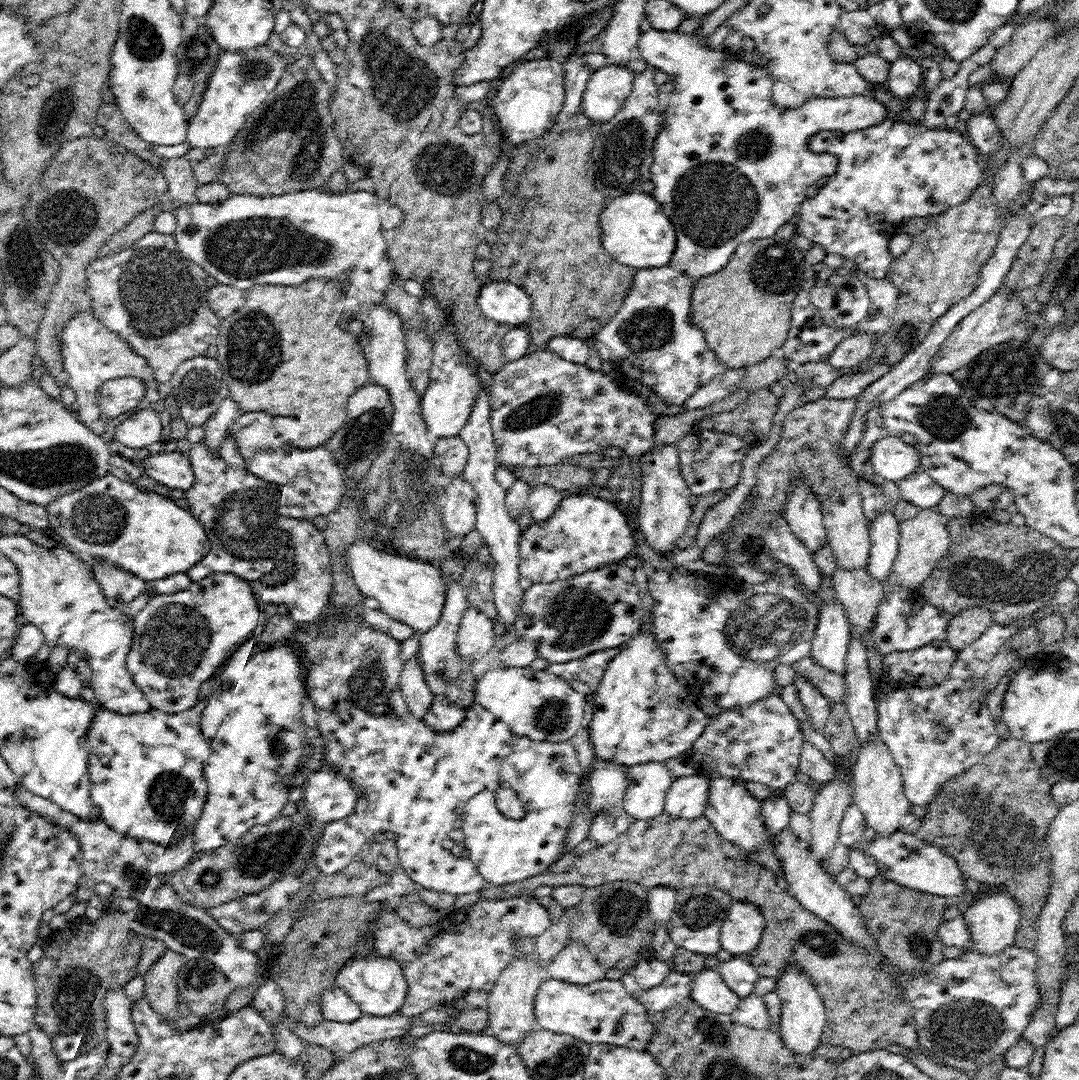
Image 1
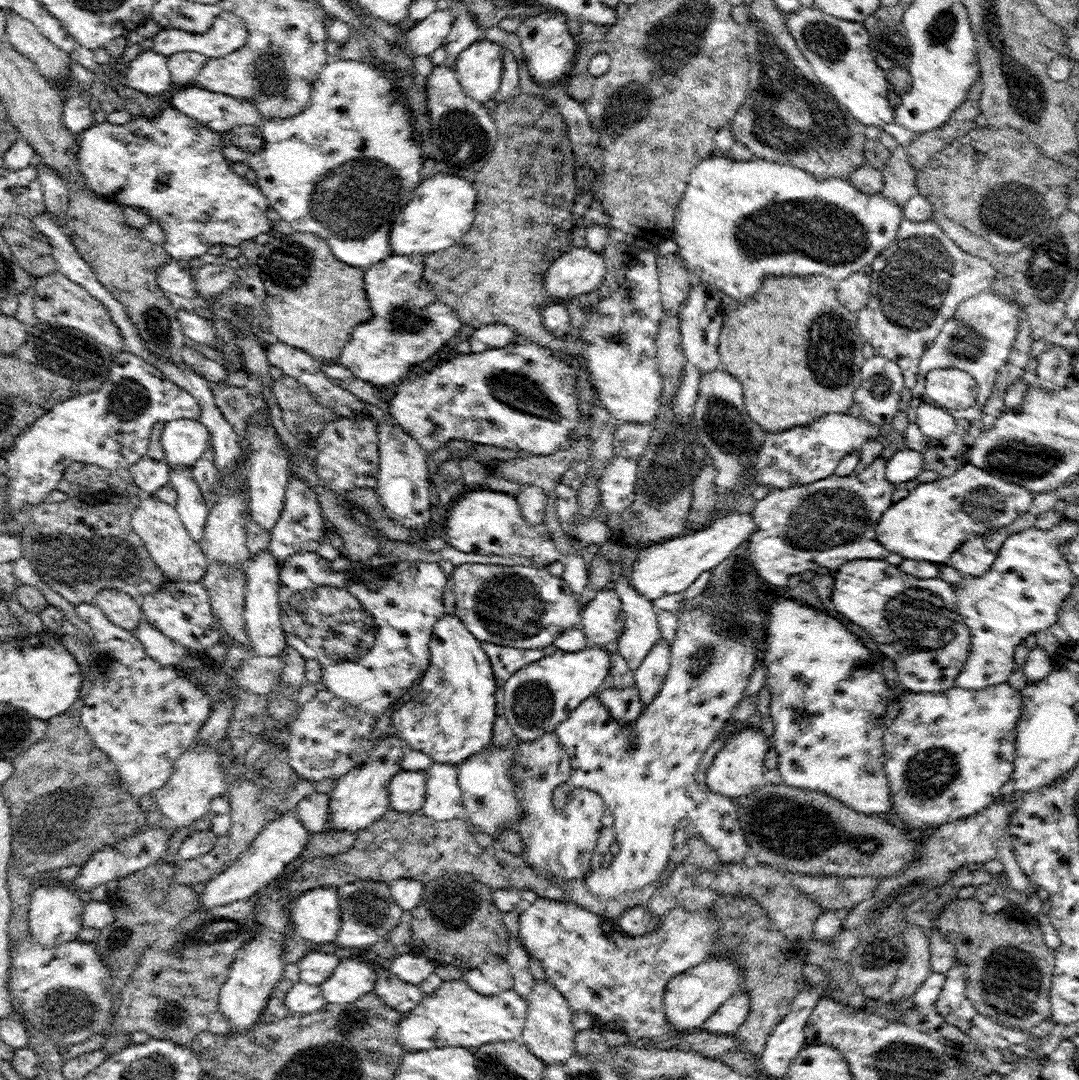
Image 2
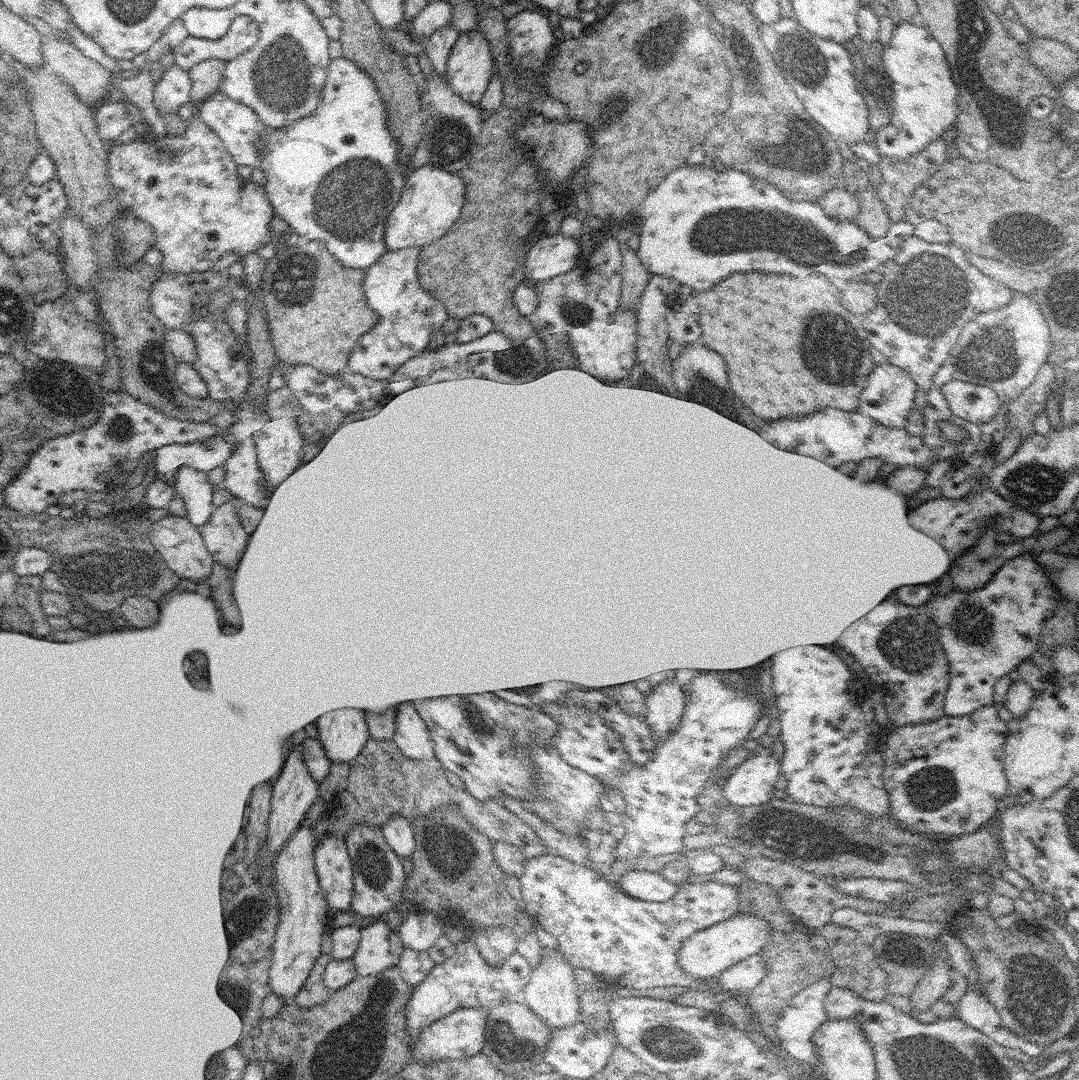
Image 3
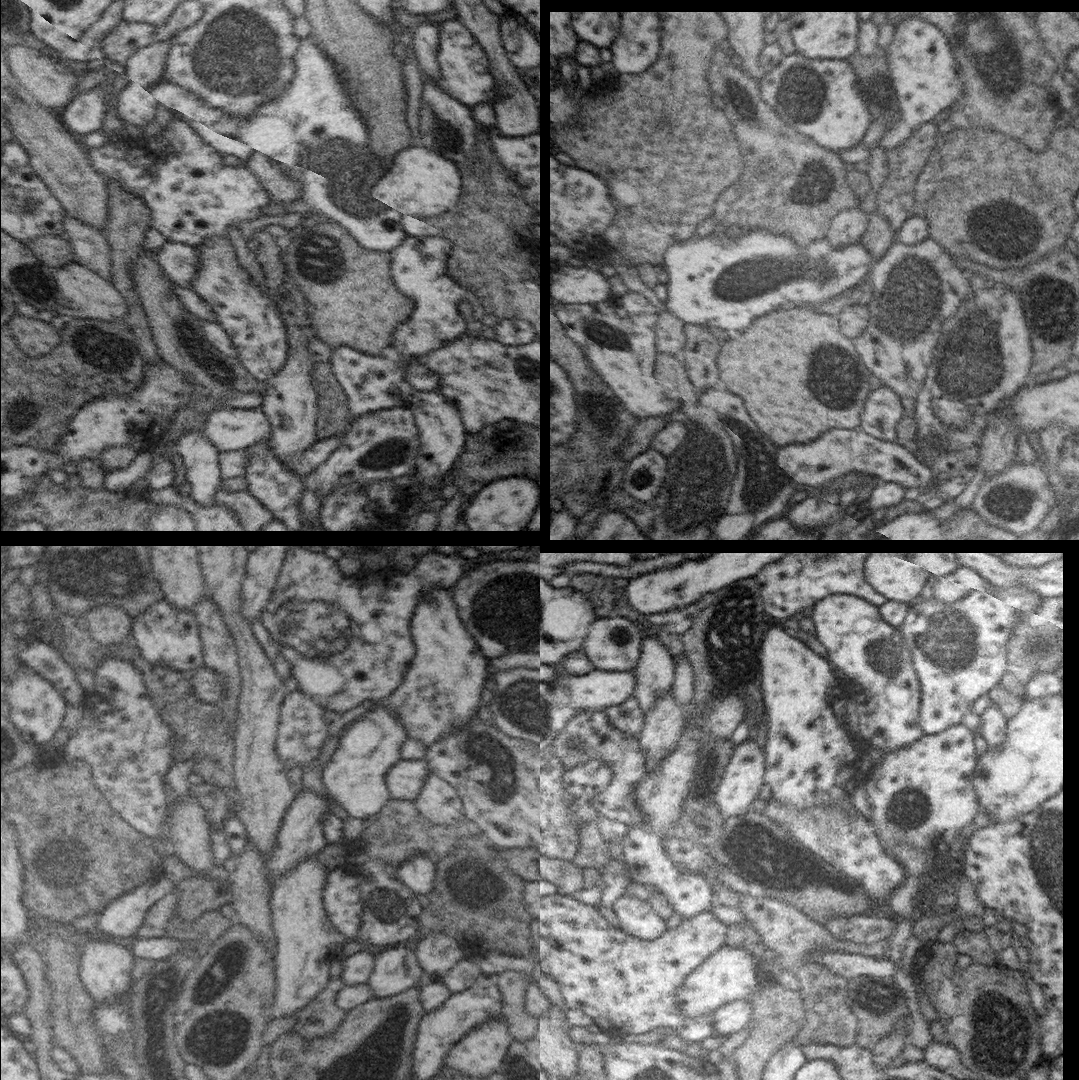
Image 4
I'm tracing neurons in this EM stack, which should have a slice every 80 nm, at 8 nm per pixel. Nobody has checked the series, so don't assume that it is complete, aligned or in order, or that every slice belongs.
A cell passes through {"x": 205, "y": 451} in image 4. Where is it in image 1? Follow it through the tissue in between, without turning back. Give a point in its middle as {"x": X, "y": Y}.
{"x": 884, "y": 531}

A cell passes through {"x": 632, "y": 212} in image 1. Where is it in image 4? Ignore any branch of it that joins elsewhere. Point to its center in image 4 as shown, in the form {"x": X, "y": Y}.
{"x": 422, "y": 182}

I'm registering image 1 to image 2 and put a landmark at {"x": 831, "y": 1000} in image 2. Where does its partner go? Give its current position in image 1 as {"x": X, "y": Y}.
{"x": 240, "y": 1012}

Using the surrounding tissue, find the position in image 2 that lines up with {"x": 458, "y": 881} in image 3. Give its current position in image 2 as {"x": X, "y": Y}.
{"x": 458, "y": 924}

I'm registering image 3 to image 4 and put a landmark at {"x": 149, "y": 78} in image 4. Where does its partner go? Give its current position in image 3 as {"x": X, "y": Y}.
{"x": 208, "y": 93}

